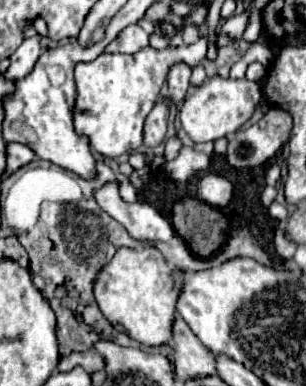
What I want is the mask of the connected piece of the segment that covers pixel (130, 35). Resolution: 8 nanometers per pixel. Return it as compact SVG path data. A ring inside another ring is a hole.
M133 24L133 26L127 26L125 30L121 30L121 34L105 48L105 52L121 52L121 54L135 54L137 50L149 46L149 34Z

